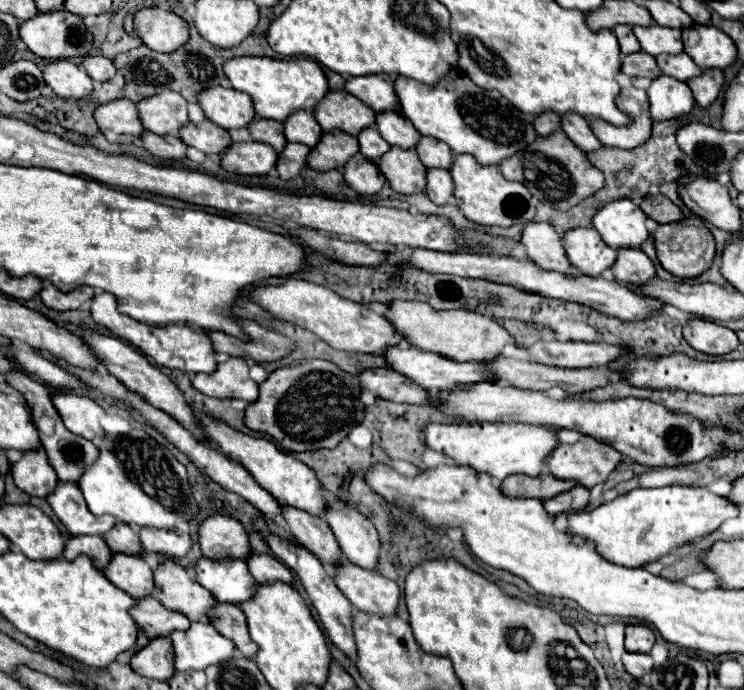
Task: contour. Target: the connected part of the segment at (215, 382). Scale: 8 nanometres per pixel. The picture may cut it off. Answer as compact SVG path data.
M230 357L224 363L218 363L214 373L198 373L192 377L192 385L208 395L218 399L240 397L246 401L256 401L258 383L254 383L248 375L248 361L240 357Z

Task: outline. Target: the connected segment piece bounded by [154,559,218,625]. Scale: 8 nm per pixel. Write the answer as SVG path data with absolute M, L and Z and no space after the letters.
M172 559L164 561L154 571L154 583L154 597L166 609L184 613L190 621L206 625L212 623L208 611L212 611L212 607L216 607L218 601L210 595L210 591L206 591L198 581L194 581L182 565L174 563Z

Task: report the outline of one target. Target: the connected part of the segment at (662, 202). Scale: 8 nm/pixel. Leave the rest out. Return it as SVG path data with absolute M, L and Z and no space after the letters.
M656 193L656 195L646 195L640 203L640 209L650 217L654 219L656 223L672 223L672 221L682 221L684 215L682 215L682 209L678 205L674 205L668 197L664 197L662 193Z

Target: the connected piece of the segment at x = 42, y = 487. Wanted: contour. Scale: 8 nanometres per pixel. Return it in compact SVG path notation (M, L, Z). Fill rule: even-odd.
M44 449L32 451L32 455L22 455L22 459L14 463L12 475L14 483L32 497L48 497L58 485L56 471L52 471Z

